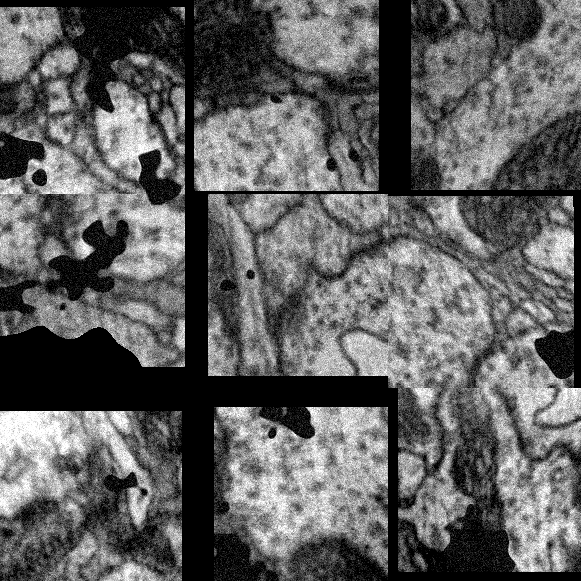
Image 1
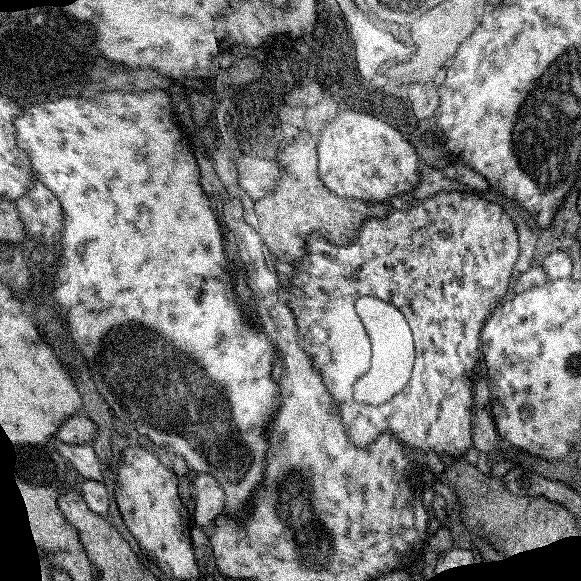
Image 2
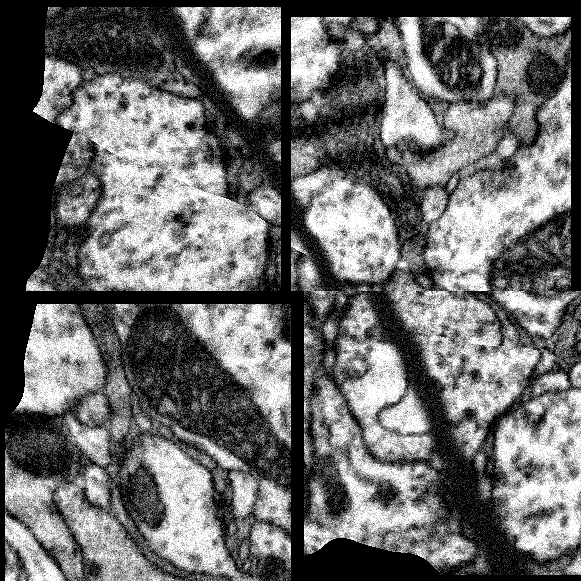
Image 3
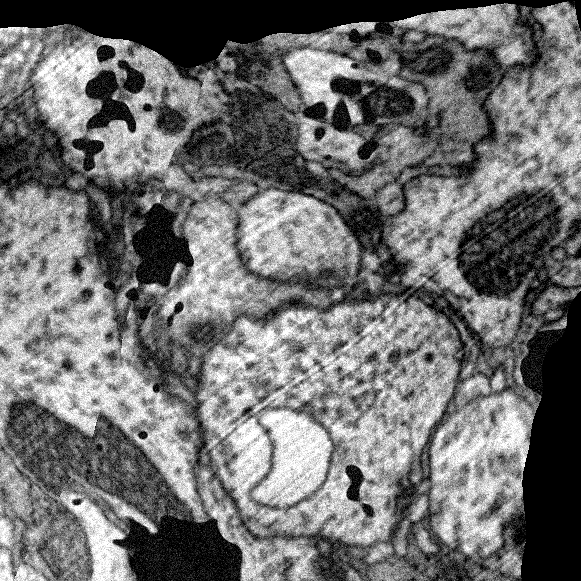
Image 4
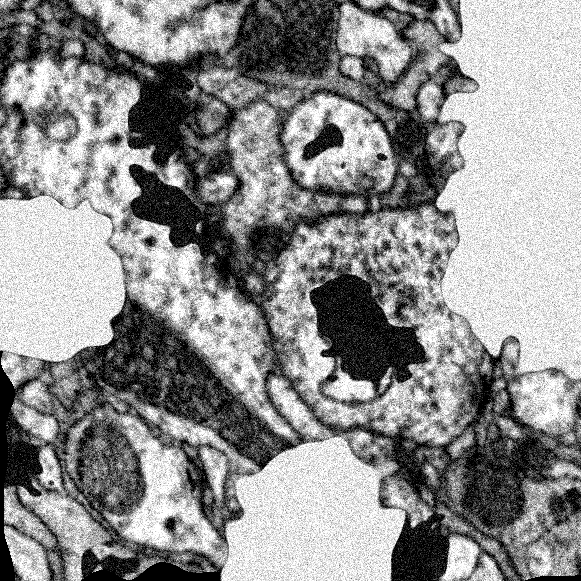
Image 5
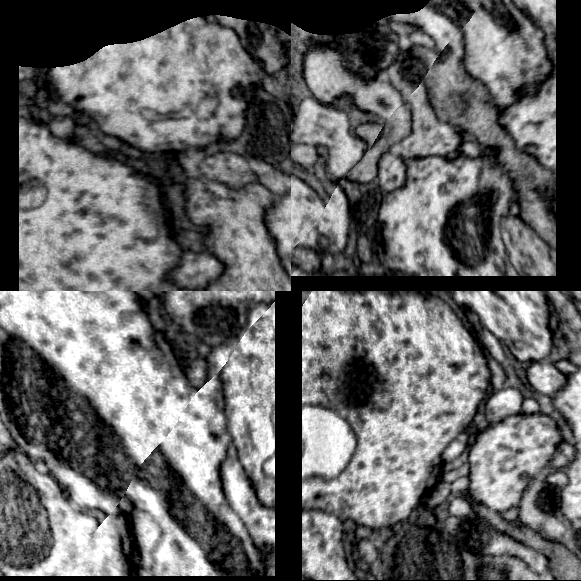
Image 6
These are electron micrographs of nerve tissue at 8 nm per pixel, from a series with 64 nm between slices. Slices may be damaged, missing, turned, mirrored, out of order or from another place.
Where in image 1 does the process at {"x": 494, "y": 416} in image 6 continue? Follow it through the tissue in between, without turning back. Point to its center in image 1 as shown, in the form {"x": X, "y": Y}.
{"x": 522, "y": 320}

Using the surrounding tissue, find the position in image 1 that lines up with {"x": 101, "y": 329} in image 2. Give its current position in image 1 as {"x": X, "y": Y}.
{"x": 288, "y": 540}

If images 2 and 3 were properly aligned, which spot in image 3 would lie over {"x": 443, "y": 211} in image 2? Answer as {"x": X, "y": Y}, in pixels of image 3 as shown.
{"x": 431, "y": 295}

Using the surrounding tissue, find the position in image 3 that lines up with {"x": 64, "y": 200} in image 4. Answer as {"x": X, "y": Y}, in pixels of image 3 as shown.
{"x": 177, "y": 101}

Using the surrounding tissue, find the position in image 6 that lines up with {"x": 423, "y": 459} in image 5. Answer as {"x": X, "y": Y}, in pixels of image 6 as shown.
{"x": 367, "y": 541}

